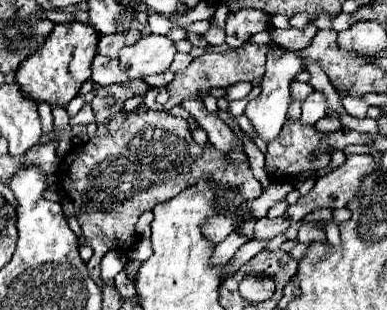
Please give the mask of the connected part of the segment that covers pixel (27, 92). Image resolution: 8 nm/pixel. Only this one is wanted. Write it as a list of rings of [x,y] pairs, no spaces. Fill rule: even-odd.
[[[80,22],[54,26],[54,34],[50,34],[42,50],[38,50],[34,58],[28,58],[22,68],[18,68],[16,82],[20,92],[36,104],[46,102],[50,106],[66,108],[68,102],[80,92],[82,82],[90,78],[90,64],[96,56],[96,46],[98,34],[92,26],[84,26]]]

